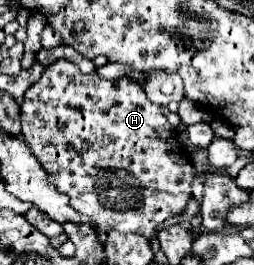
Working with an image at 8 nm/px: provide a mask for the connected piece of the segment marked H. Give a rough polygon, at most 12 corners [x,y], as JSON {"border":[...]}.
{"border":[[58,59],[22,141],[98,233],[178,215],[194,167],[130,79]]}

